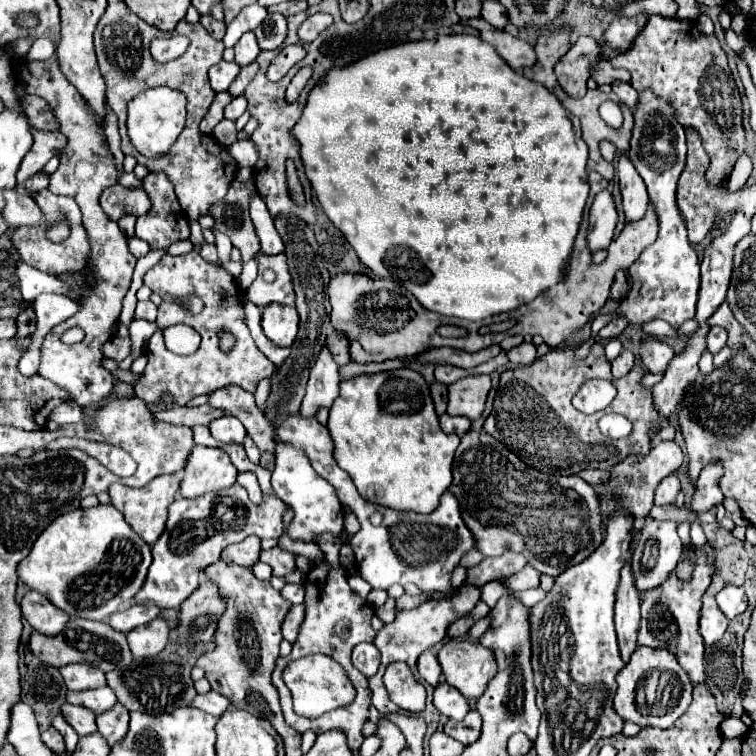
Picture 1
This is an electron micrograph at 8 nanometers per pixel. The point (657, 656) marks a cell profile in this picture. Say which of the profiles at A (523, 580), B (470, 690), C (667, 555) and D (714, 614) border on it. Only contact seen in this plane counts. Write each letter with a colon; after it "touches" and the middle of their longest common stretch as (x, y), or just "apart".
A: apart
B: apart
C: apart
D: apart

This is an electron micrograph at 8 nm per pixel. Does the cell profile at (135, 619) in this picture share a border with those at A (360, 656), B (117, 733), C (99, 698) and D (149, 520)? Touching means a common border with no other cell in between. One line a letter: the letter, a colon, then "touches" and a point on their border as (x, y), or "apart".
A: apart
B: apart
C: apart
D: apart

